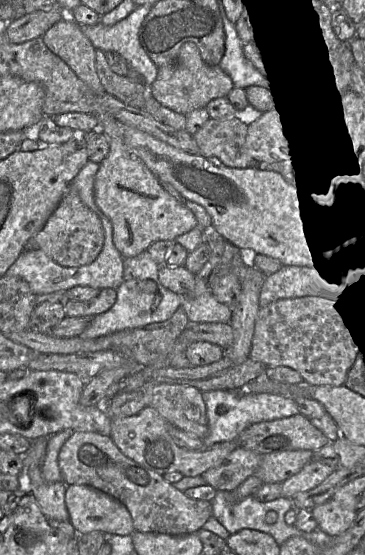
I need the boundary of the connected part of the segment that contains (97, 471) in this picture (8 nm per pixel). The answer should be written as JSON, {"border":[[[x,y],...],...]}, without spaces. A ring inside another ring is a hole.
{"border":[[[74,432],[61,447],[58,465],[68,485],[87,485],[123,503],[138,532],[186,535],[198,532],[213,516],[211,501],[195,499],[175,487],[165,476],[128,458],[110,436]]]}

